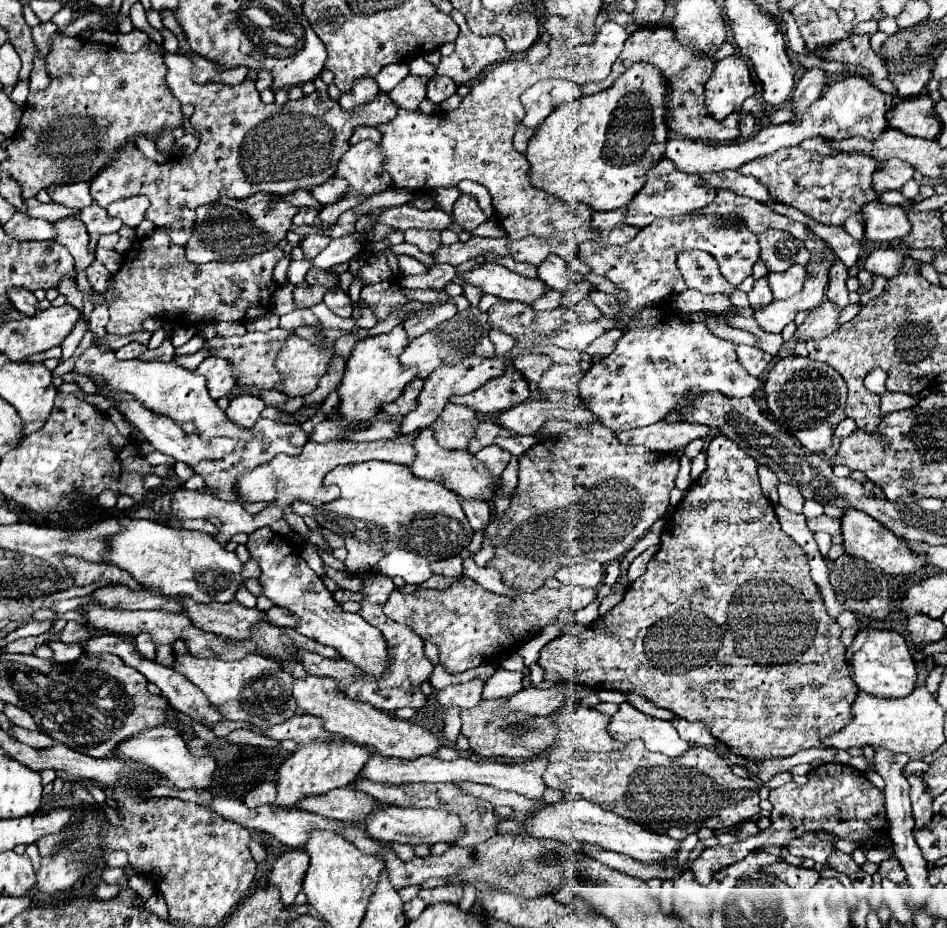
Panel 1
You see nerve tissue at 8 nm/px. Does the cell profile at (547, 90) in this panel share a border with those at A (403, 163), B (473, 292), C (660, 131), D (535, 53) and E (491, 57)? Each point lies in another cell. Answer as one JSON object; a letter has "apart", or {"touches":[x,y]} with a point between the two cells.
{"A":{"touches":[548,78]},"B":"apart","C":{"touches":[556,108]},"D":"apart","E":"apart"}

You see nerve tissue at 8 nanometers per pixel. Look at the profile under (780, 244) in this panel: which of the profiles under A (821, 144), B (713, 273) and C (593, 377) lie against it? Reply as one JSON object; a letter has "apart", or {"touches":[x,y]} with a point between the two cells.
{"A":"apart","B":"apart","C":{"touches":[759,246]}}

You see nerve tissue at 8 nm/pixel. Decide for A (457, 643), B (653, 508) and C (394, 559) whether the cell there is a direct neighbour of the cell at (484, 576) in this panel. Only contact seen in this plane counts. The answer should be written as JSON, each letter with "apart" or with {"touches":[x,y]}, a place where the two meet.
{"A":{"touches":[487,589]},"B":{"touches":[500,575]},"C":"apart"}

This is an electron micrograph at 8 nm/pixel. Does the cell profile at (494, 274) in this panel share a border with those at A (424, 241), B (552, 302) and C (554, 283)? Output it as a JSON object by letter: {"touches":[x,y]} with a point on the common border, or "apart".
{"A":"apart","B":{"touches":[541,297]},"C":{"touches":[542,281]}}

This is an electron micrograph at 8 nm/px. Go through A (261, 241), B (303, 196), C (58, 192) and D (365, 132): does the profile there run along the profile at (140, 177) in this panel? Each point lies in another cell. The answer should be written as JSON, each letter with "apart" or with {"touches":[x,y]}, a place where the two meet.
{"A":{"touches":[220,198]},"B":{"touches":[294,190]},"C":{"touches":[90,192]},"D":{"touches":[356,127]}}

